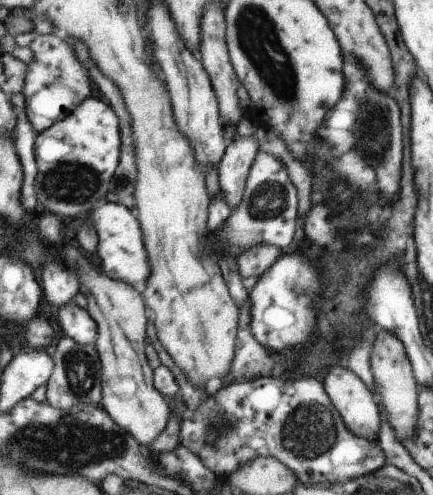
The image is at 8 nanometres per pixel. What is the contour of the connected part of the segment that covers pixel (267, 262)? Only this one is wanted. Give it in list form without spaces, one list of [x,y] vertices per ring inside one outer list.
[[[268,244],[255,246],[255,248],[239,255],[239,272],[241,272],[243,278],[263,276],[279,260],[281,254],[281,249],[278,246]]]

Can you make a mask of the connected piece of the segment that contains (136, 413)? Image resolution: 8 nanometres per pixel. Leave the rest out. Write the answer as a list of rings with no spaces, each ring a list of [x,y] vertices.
[[[65,245],[63,262],[69,270],[79,274],[81,290],[89,300],[89,312],[98,324],[96,348],[103,366],[103,400],[111,418],[127,430],[143,446],[151,446],[157,436],[167,428],[171,420],[171,408],[162,392],[154,384],[153,368],[145,356],[145,338],[147,338],[147,310],[143,296],[127,282],[113,280],[102,270],[97,270],[89,258],[75,248]]]

